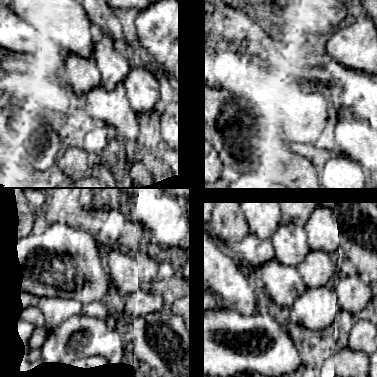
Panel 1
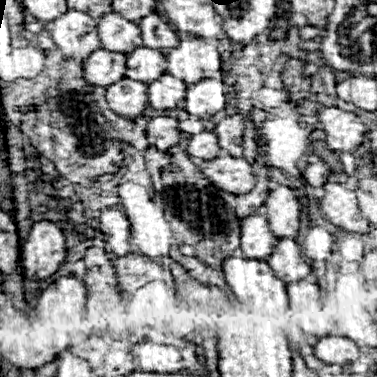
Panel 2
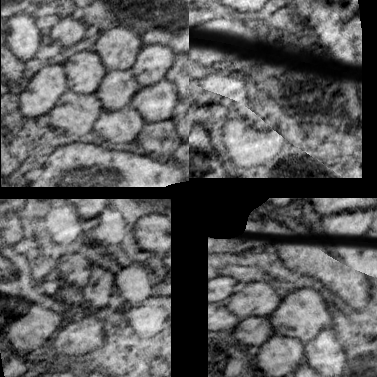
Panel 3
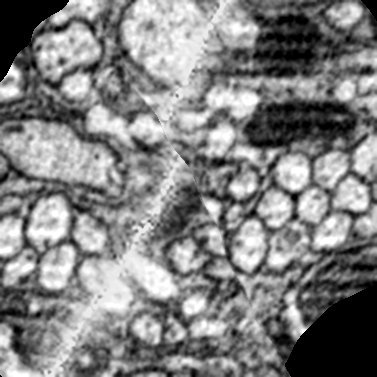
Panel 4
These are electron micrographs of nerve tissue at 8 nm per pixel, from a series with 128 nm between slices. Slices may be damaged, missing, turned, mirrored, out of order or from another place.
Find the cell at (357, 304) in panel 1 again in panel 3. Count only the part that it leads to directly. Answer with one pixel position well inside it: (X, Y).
(67, 33)

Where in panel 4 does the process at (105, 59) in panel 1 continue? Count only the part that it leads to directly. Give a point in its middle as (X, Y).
(6, 238)

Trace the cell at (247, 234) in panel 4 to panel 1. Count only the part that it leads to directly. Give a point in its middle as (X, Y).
(315, 309)

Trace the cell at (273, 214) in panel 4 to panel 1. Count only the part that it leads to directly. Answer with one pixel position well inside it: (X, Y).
(316, 270)

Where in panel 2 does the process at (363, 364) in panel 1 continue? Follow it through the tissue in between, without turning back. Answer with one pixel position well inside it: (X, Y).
(230, 130)

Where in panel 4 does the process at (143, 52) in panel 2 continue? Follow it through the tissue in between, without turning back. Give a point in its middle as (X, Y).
(314, 203)

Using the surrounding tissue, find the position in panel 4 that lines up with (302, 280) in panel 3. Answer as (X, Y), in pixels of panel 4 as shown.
(46, 185)

